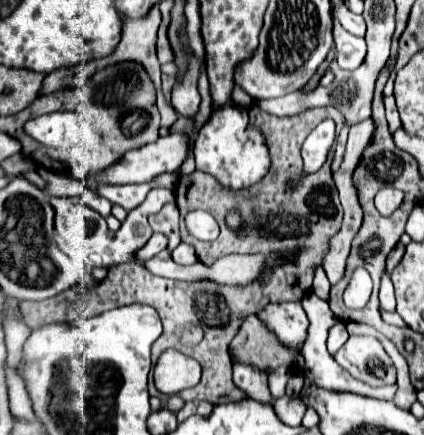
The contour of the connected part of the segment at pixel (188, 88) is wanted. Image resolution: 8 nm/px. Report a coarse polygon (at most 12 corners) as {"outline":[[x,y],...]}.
{"outline":[[191,58],[185,78],[171,92],[176,112],[194,117],[197,92],[199,62]]}

